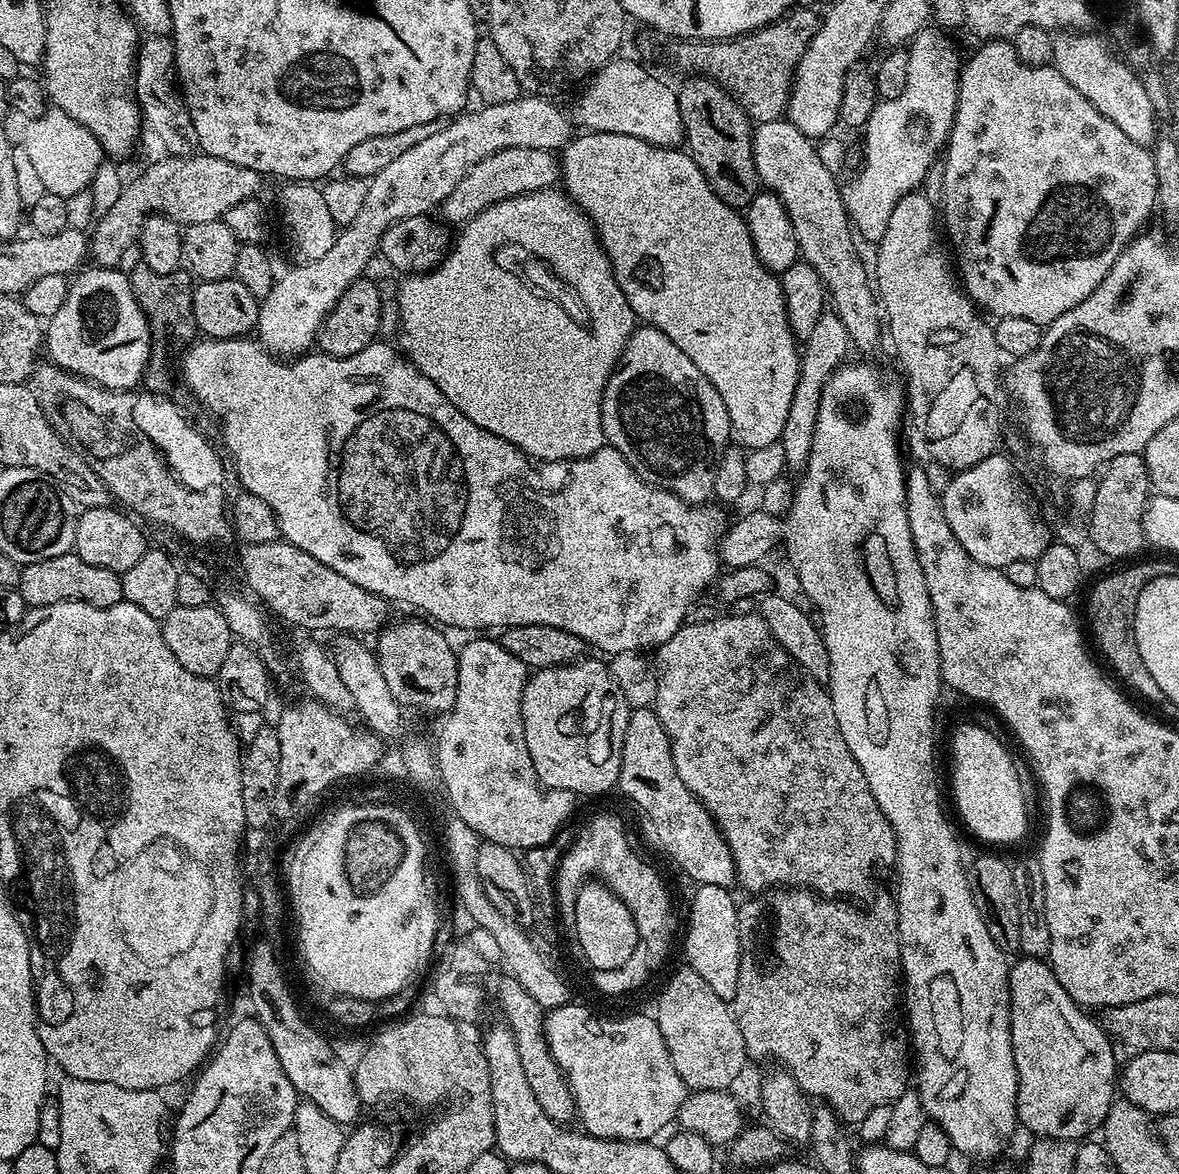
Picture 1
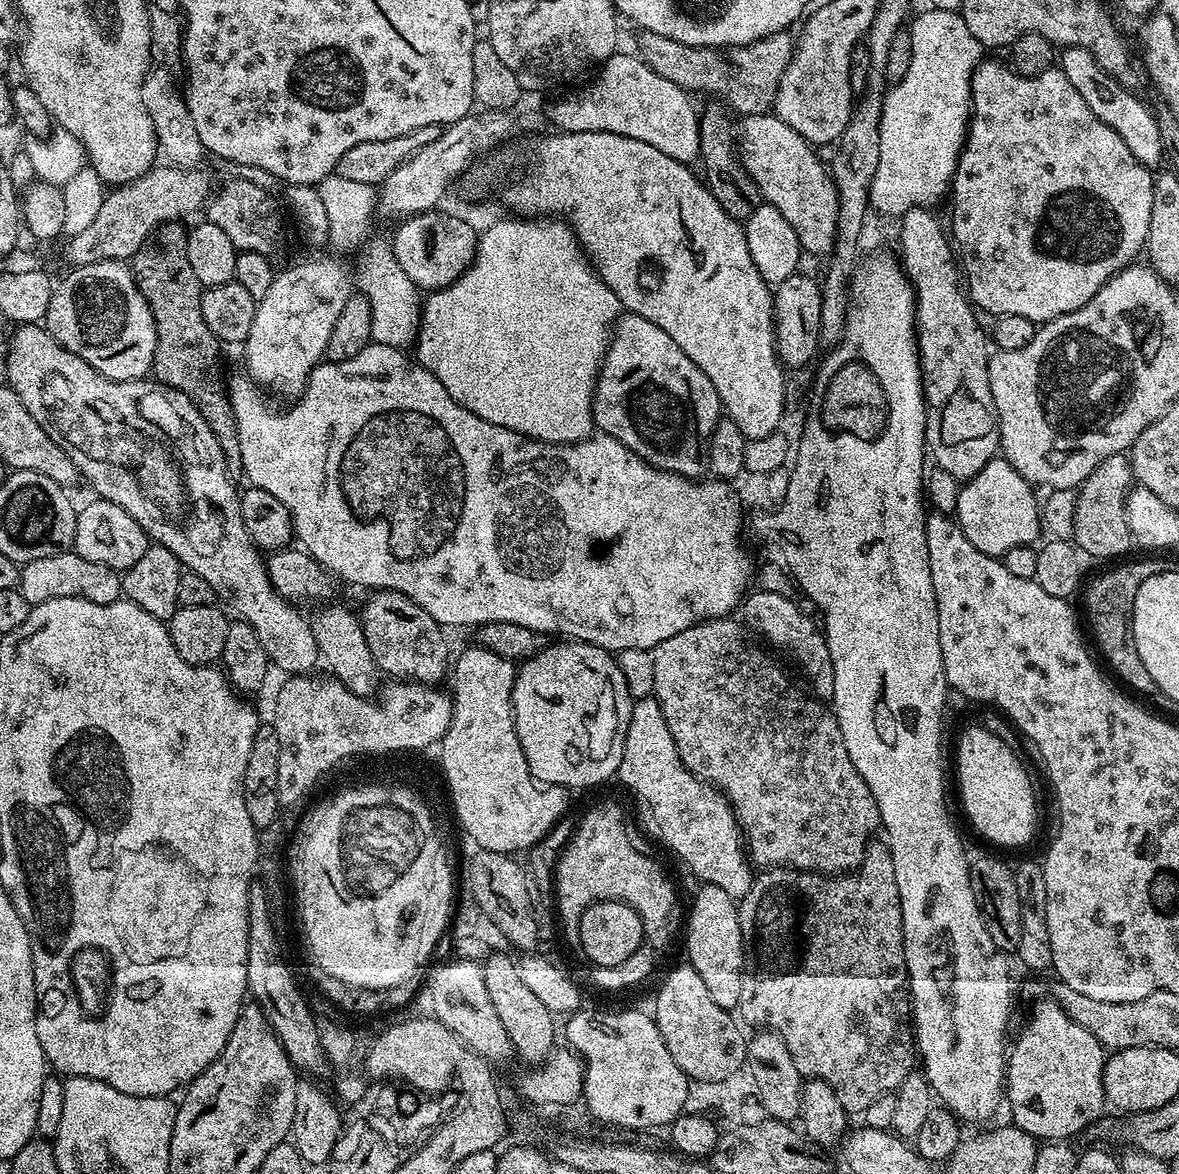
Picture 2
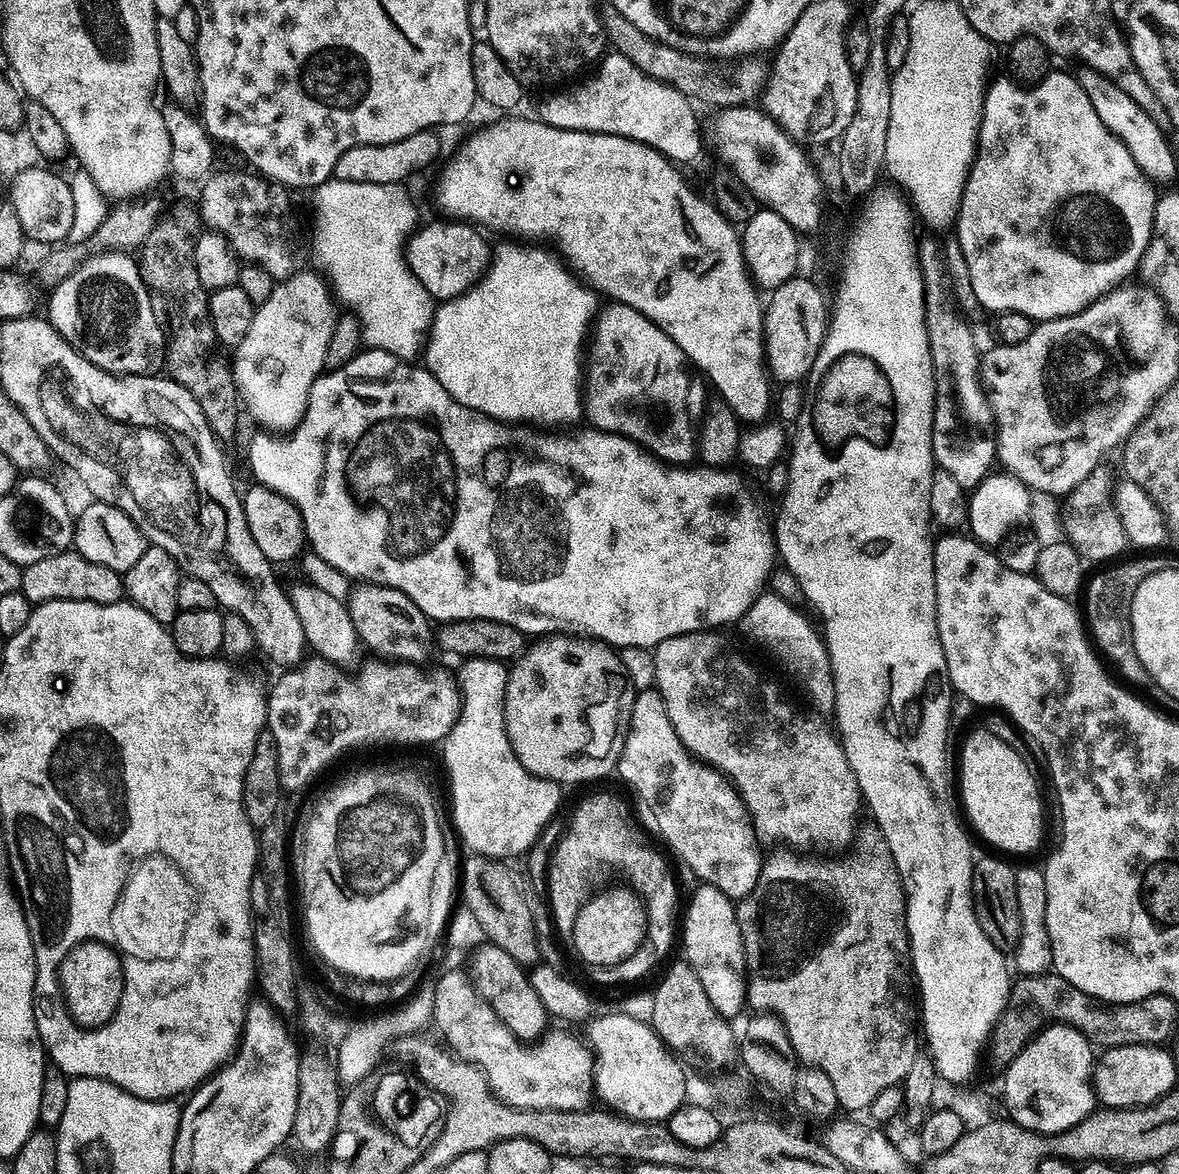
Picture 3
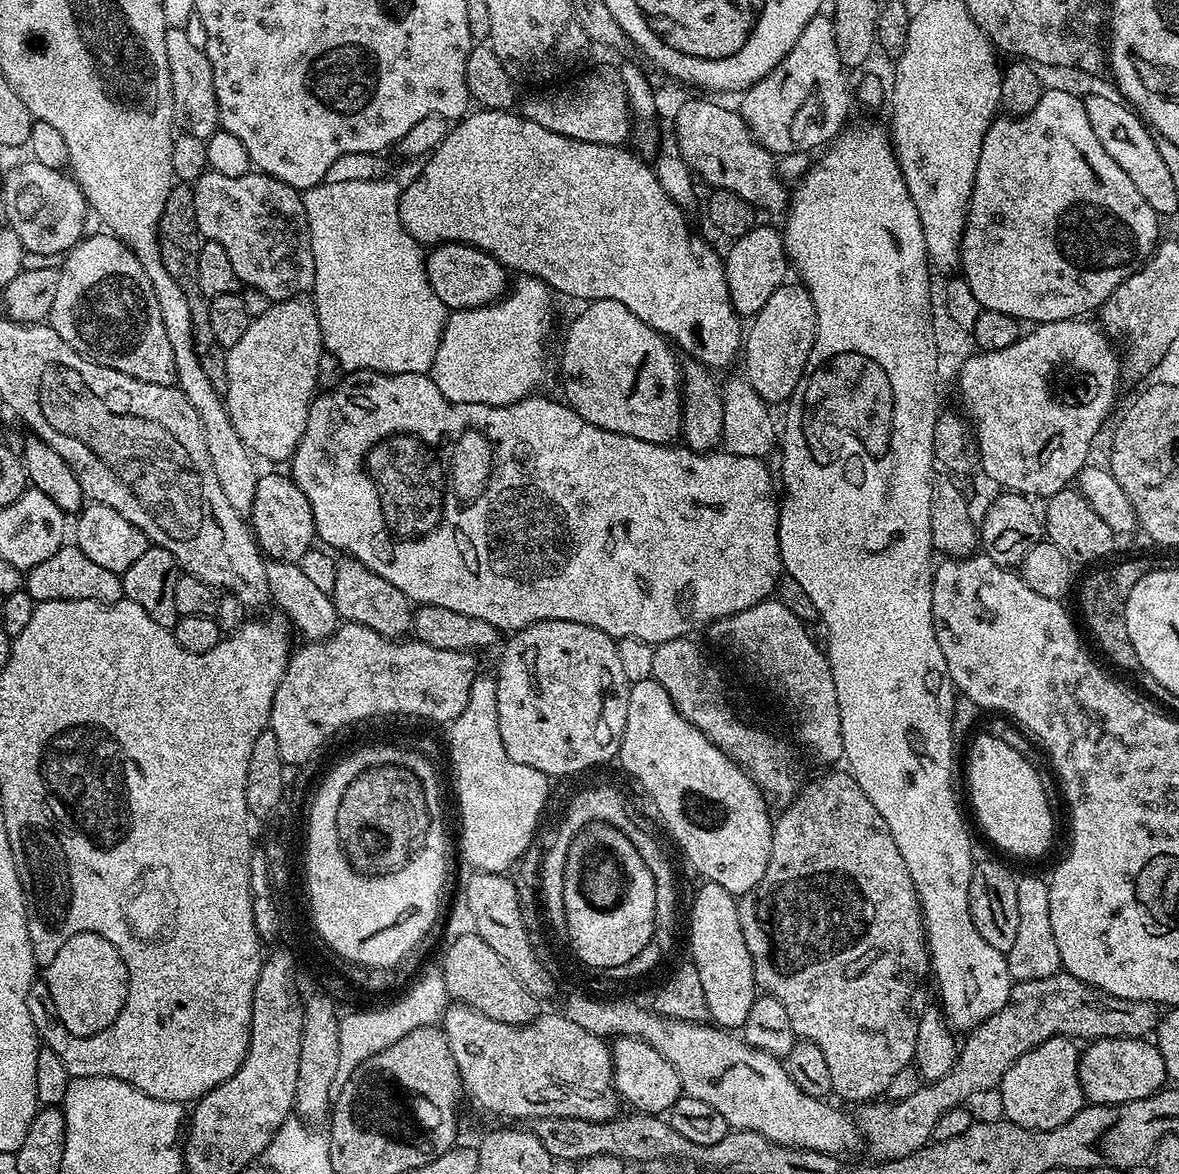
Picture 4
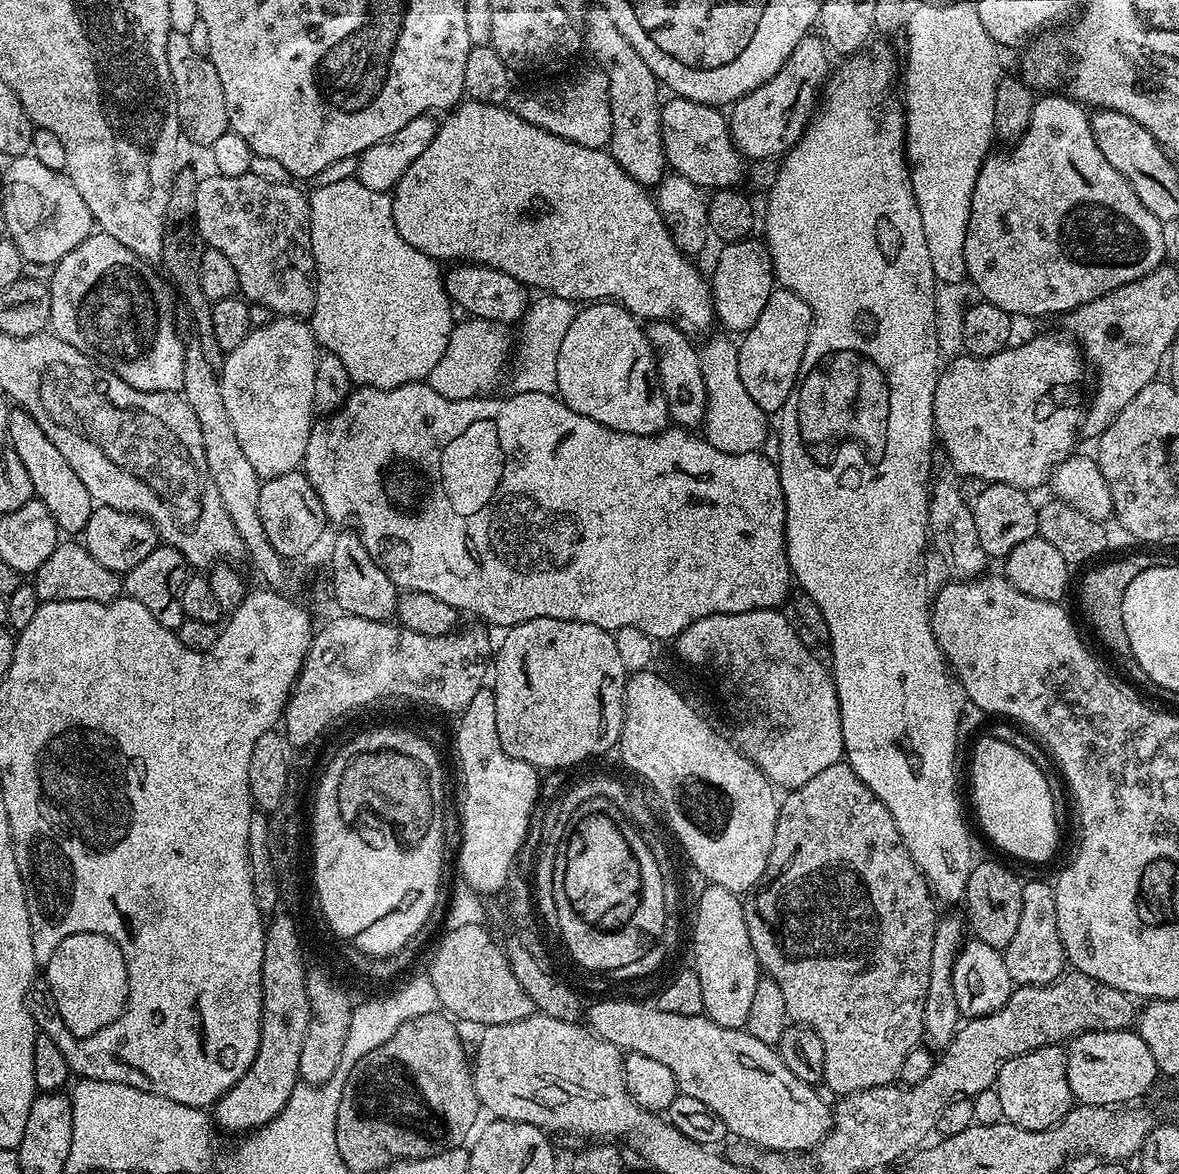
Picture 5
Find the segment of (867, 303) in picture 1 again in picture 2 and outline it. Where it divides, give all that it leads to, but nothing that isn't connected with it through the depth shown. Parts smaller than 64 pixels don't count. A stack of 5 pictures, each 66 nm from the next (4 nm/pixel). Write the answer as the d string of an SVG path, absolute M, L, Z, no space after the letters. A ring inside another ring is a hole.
M774 114L746 116L739 122L741 124L740 132L738 128L738 155L744 169L760 191L763 203L774 206L774 210L778 210L778 214L782 214L782 218L786 218L786 222L794 226L794 234L798 234L798 242L805 253L813 252L816 256L824 256L832 252L840 204L836 185L825 161L823 164L816 157L817 149L794 130L790 130L790 126L786 126L786 122L782 122Z

